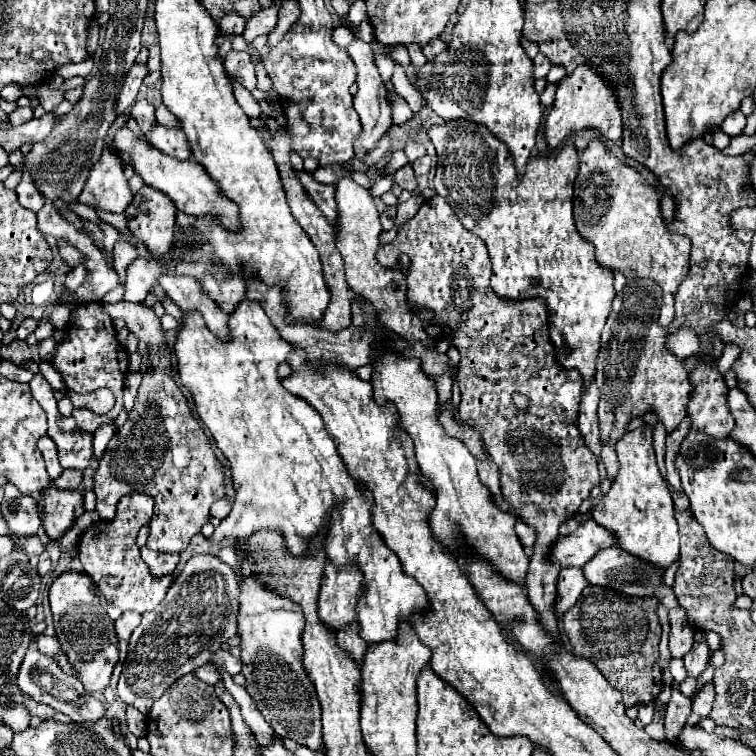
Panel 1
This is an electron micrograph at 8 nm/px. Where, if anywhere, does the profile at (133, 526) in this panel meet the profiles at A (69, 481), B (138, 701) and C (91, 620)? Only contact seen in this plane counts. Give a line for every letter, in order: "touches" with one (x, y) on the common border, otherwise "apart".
A: apart
B: touches (161, 599)
C: touches (93, 581)

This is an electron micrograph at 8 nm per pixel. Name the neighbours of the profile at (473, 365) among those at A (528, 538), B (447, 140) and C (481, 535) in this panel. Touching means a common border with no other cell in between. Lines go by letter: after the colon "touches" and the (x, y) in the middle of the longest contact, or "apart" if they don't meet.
A: touches (534, 529)
B: touches (512, 300)
C: touches (527, 570)

